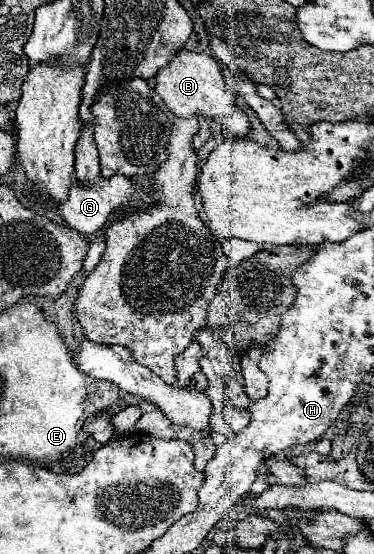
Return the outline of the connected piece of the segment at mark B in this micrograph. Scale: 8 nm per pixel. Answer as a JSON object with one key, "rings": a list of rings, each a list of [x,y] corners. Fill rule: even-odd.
{"rings":[[[178,49],[170,63],[154,75],[154,91],[164,99],[166,107],[178,115],[178,117],[190,117],[190,115],[202,115],[208,119],[214,119],[222,125],[226,125],[232,133],[246,135],[250,131],[248,117],[242,109],[234,105],[232,95],[226,89],[224,77],[212,57],[206,53],[196,53],[188,49]]]}

